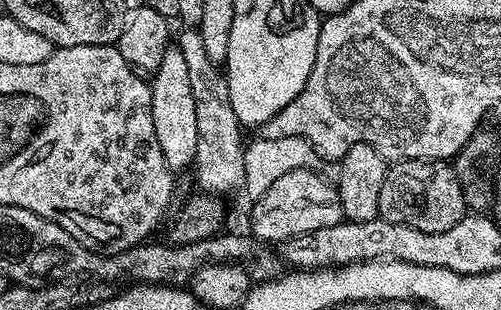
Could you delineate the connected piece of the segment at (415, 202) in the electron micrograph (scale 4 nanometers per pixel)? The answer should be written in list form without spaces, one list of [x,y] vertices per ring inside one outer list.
[[[406,159],[393,163],[385,174],[381,184],[378,209],[379,217],[390,223],[408,224],[422,232],[444,232],[464,218],[468,207],[463,195],[462,185],[454,172],[453,165],[445,159]]]

